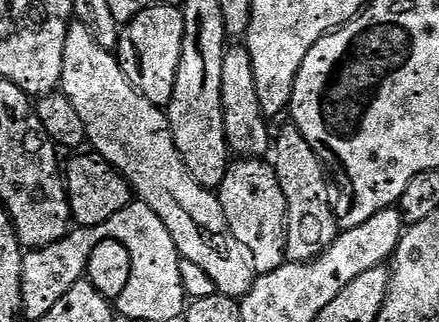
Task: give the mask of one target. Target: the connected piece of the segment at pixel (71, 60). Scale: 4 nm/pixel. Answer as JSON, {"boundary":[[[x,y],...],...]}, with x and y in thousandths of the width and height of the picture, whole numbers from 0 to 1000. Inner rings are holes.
{"boundary":[[[178,65],[153,99],[134,280],[180,345],[200,450],[241,491],[294,562],[296,593],[380,696],[415,804],[460,839],[492,910],[556,925],[576,888],[576,807],[535,745],[517,671],[508,671],[503,624],[426,534],[399,460],[378,345],[344,323],[294,258],[264,165],[226,140]]]}

